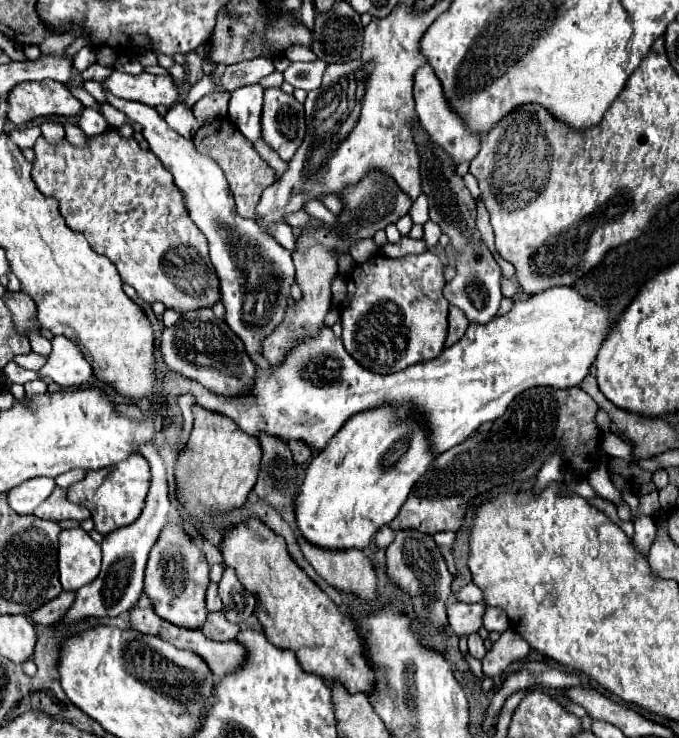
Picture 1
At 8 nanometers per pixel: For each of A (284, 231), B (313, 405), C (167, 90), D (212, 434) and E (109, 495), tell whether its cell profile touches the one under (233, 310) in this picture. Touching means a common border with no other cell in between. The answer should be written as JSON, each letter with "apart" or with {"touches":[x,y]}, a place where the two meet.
{"A":{"touches":[282,245]},"B":{"touches":[267,372]},"C":{"touches":[130,100]},"D":"apart","E":"apart"}

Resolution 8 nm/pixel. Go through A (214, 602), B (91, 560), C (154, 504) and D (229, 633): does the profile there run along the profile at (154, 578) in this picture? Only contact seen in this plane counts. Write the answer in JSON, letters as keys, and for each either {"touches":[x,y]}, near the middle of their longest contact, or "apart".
{"A":{"touches":[204,598]},"B":"apart","C":{"touches":[151,549]},"D":{"touches":[205,620]}}

